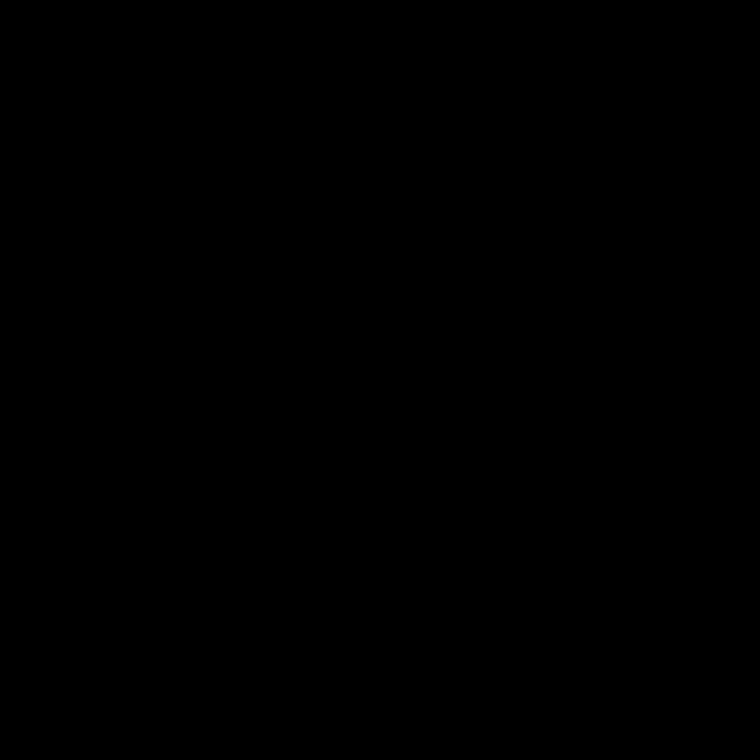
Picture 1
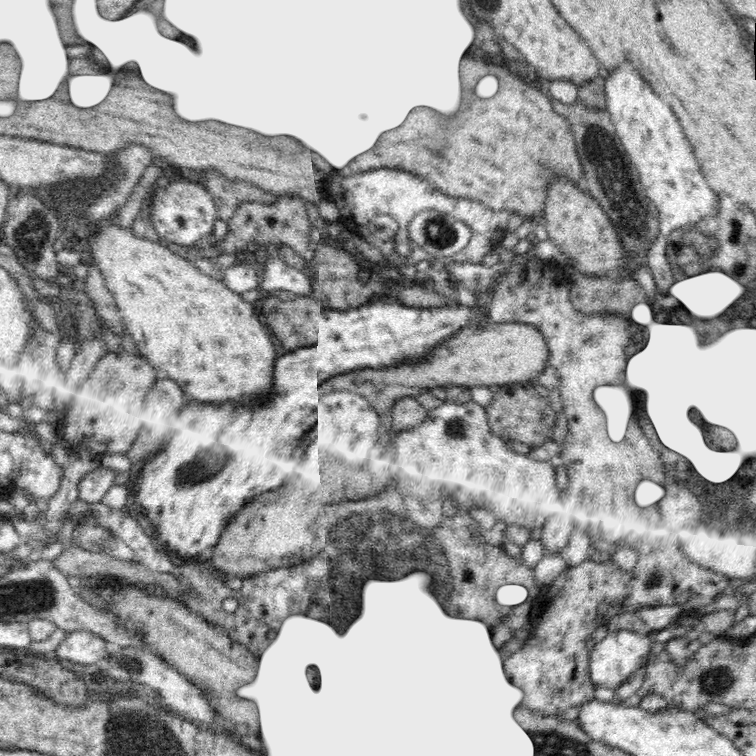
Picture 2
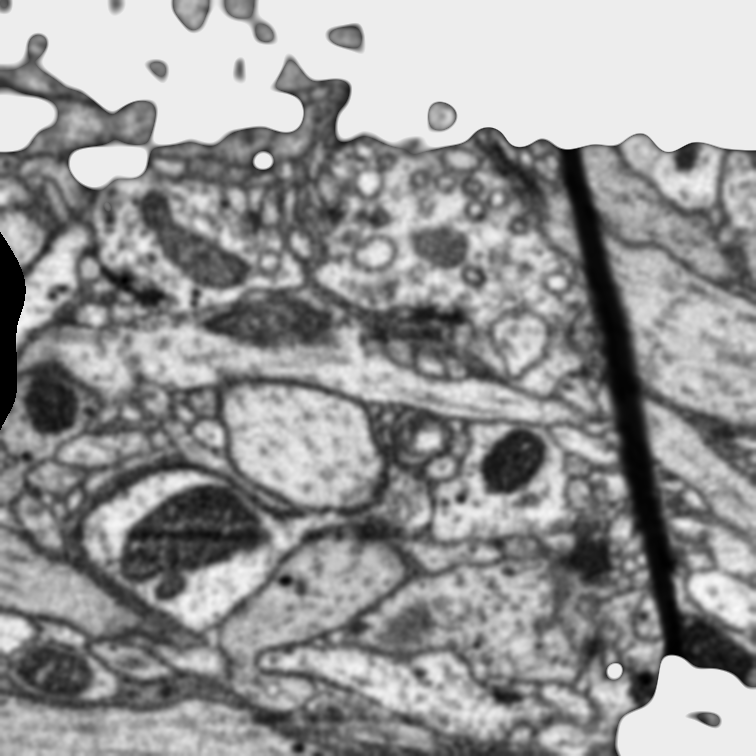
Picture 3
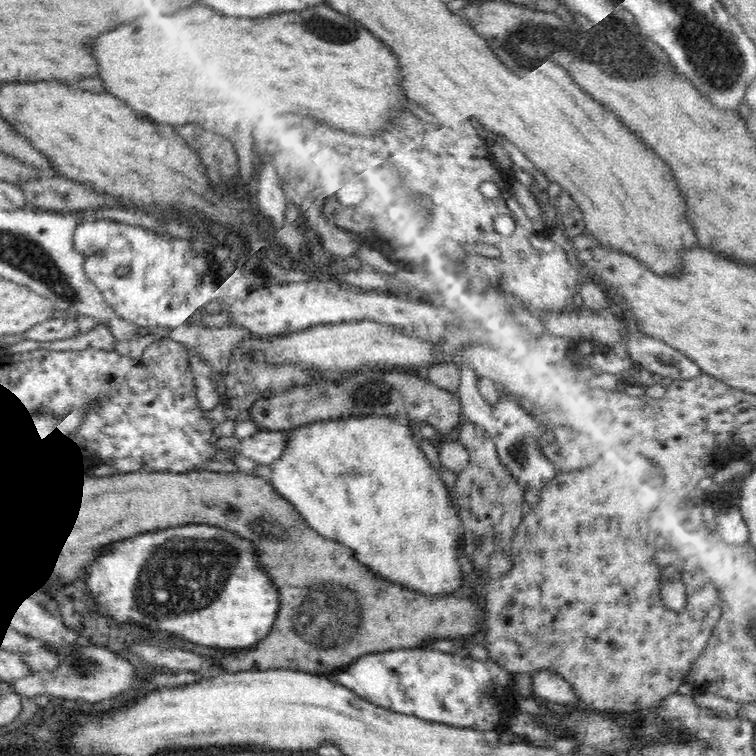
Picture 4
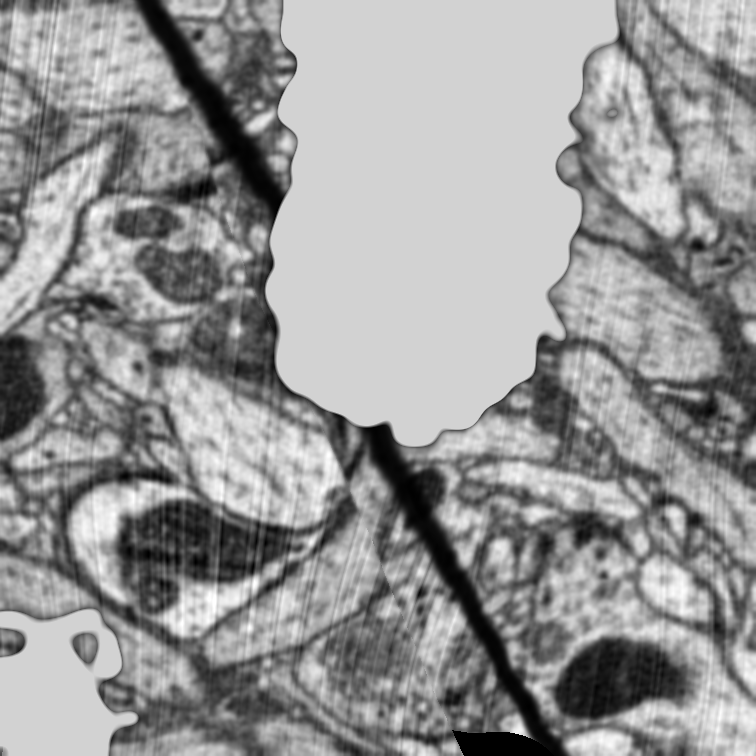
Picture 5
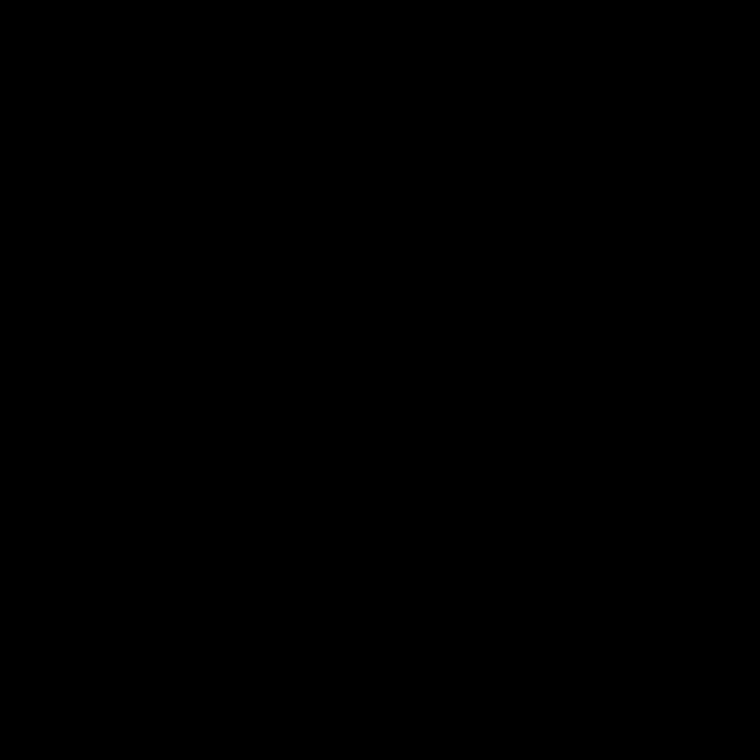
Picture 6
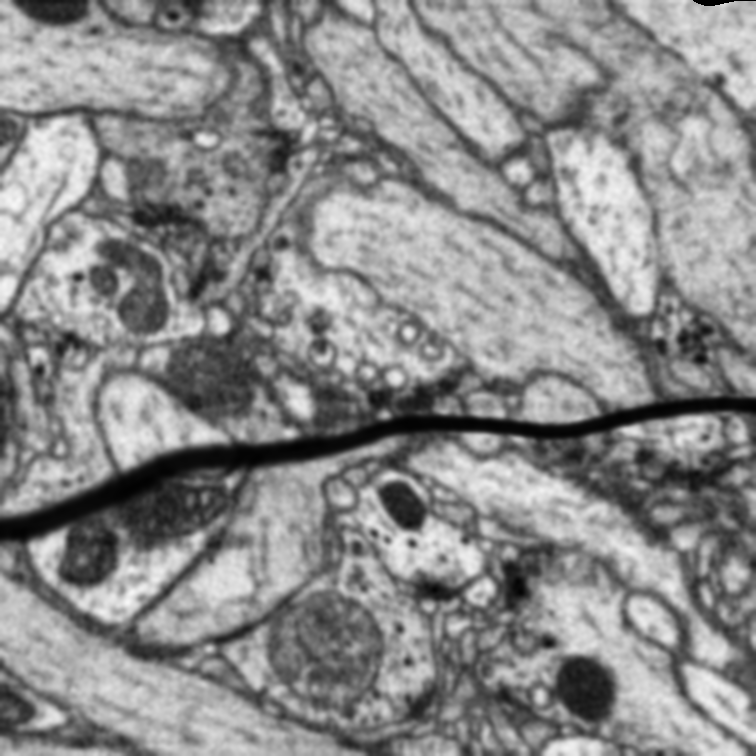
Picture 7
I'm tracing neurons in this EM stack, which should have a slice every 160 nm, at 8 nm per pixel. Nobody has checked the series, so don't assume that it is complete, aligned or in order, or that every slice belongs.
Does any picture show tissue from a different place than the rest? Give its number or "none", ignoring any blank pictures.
none

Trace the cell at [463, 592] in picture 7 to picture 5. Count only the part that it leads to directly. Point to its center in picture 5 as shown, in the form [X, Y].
[499, 569]

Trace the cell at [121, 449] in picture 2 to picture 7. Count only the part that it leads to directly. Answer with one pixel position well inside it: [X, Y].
[54, 491]

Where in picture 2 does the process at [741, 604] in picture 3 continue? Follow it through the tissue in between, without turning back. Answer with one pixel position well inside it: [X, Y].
[679, 504]

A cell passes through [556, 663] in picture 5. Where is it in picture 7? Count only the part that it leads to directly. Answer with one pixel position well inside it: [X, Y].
[616, 687]

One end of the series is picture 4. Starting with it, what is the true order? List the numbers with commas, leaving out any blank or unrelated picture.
4, 3, 5, 7, 2

